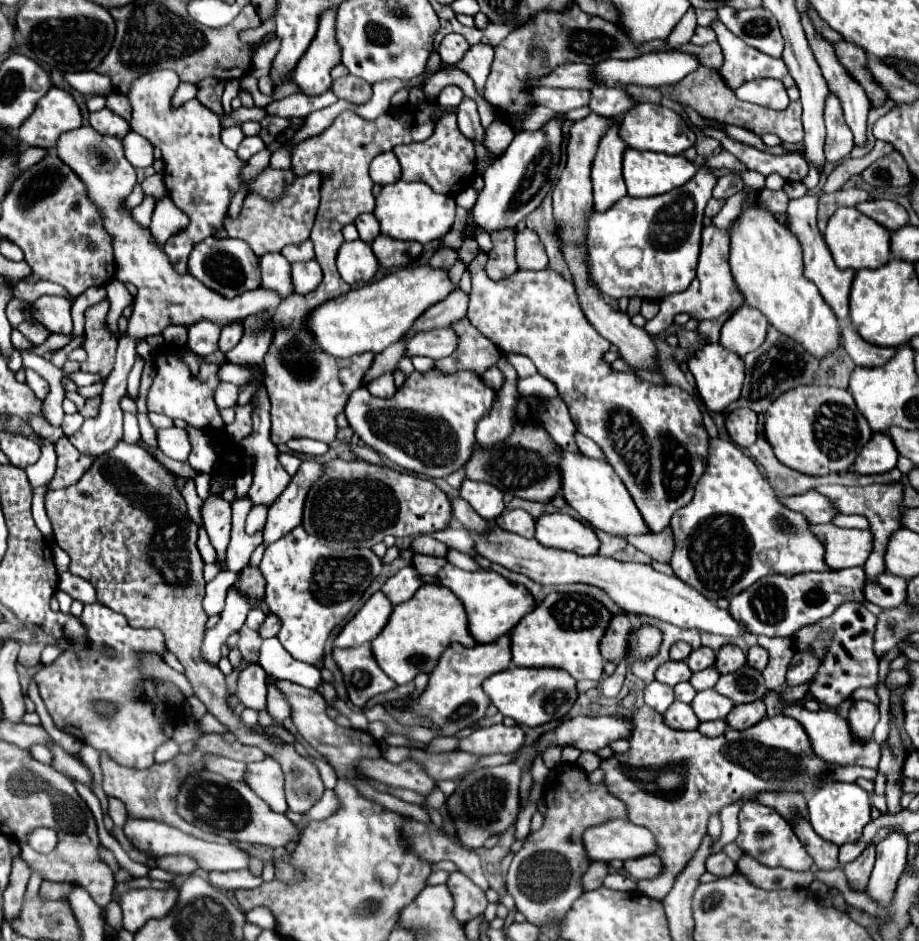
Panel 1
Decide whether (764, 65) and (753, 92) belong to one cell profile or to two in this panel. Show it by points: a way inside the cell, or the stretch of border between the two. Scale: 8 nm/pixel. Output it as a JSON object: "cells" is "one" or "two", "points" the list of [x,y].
{"cells":"two","points":[[735,92],[743,83],[748,83],[755,79],[773,78],[783,82],[790,102]]}

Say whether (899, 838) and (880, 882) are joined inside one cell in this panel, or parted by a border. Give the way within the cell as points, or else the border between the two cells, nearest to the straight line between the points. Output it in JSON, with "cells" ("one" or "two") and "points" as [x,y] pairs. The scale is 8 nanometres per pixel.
{"cells":"one","points":[[887,860]]}

